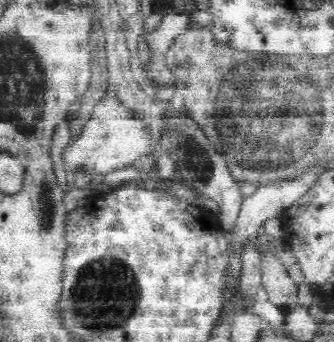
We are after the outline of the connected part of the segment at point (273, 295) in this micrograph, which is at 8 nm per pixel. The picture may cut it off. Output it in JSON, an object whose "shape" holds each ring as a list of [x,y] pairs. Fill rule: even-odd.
{"shape":[[[268,251],[263,256],[262,268],[262,296],[269,302],[279,306],[285,312],[298,304],[297,287],[291,275],[287,273],[285,265],[273,252]]]}

